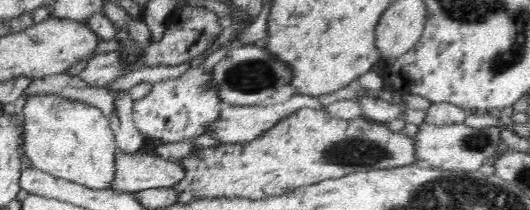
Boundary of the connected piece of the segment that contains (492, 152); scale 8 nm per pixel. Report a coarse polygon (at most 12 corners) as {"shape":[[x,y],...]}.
{"shape":[[422,122],[417,165],[479,174],[501,129]]}

